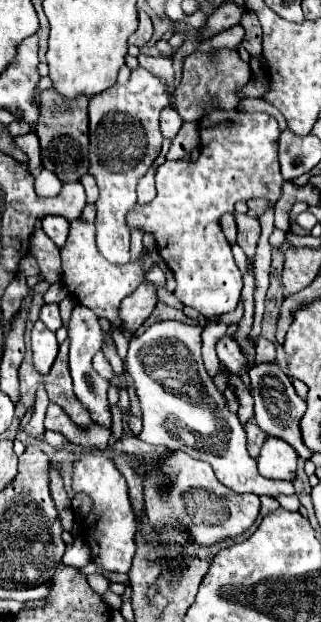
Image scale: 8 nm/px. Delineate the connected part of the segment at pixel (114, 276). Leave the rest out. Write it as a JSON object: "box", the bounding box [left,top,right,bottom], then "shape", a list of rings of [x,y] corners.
{"box":[59,219,143,325],"shape":[[[81,219],[71,223],[67,243],[59,249],[63,261],[63,283],[67,291],[77,297],[85,307],[89,307],[97,317],[105,317],[113,325],[119,325],[119,303],[137,289],[143,281],[141,261],[127,263],[127,265],[113,265],[109,263],[97,249],[95,243],[95,225],[85,223]]]}

